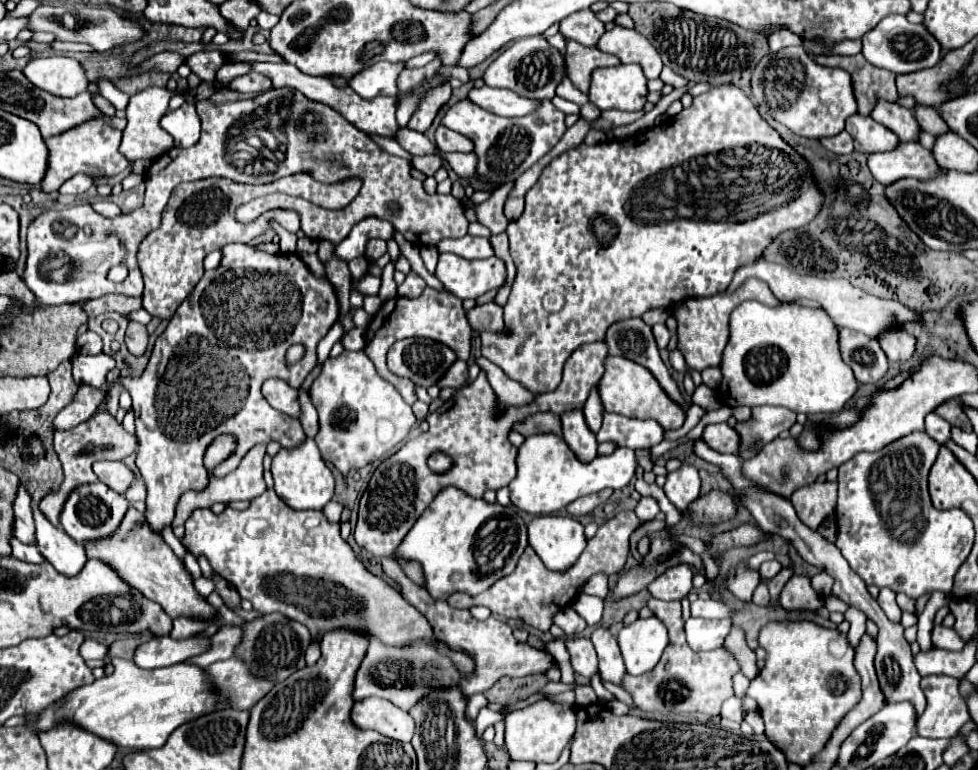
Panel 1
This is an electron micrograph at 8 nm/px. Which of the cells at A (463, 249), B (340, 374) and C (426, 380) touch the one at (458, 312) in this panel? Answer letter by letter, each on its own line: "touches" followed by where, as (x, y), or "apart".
A: apart
B: touches (384, 378)
C: touches (410, 337)

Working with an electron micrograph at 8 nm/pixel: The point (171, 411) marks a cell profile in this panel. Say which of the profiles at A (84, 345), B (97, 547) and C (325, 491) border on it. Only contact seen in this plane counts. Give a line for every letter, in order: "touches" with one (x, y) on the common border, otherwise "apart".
A: touches (87, 354)
B: touches (149, 524)
C: touches (295, 446)

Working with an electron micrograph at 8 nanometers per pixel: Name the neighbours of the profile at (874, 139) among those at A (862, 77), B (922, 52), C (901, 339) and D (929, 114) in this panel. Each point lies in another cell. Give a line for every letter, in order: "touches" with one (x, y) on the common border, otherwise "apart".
A: touches (863, 114)
B: apart
C: apart
D: apart

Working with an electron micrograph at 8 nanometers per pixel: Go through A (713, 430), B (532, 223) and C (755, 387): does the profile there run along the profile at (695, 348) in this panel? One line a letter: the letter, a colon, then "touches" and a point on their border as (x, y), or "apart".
A: apart
B: touches (697, 296)
C: touches (729, 321)

